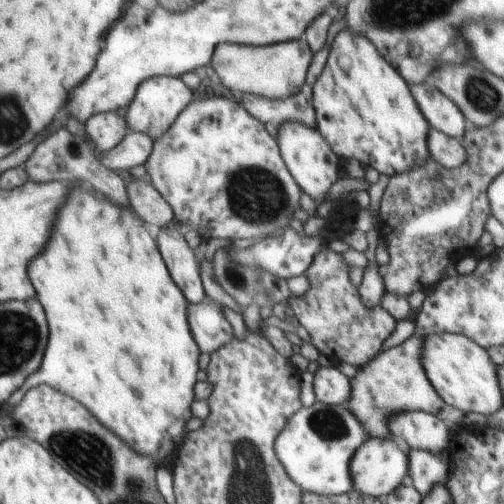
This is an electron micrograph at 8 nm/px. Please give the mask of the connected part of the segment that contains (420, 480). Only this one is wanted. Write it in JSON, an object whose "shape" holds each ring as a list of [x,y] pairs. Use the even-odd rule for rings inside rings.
{"shape":[[[403,445],[404,453],[409,459],[409,474],[407,476],[412,480],[415,490],[420,496],[438,482],[446,482],[448,473],[452,466],[448,460],[447,450],[439,455],[431,454],[417,448],[410,448]]]}

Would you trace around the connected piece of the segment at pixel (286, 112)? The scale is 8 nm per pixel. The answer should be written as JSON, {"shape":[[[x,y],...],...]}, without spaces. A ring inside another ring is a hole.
{"shape":[[[306,84],[299,93],[286,99],[247,93],[239,96],[241,103],[262,123],[271,122],[279,128],[287,121],[299,121],[317,129],[317,113],[314,107],[314,87]]]}

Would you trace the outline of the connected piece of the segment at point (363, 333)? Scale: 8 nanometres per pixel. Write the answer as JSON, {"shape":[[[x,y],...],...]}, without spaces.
{"shape":[[[323,248],[305,274],[310,284],[308,291],[302,296],[291,296],[288,302],[320,353],[332,362],[343,360],[359,368],[377,354],[386,338],[393,334],[397,321],[380,303],[367,307],[361,302],[357,288],[351,285],[349,268],[340,252]]]}

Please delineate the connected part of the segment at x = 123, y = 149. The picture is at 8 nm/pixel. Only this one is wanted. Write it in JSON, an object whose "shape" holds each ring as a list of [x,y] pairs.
{"shape":[[[131,131],[122,140],[120,145],[117,145],[112,151],[108,153],[99,153],[100,159],[111,170],[129,170],[129,168],[137,168],[137,166],[146,166],[149,157],[153,154],[156,140],[147,133],[140,133],[137,131]]]}

